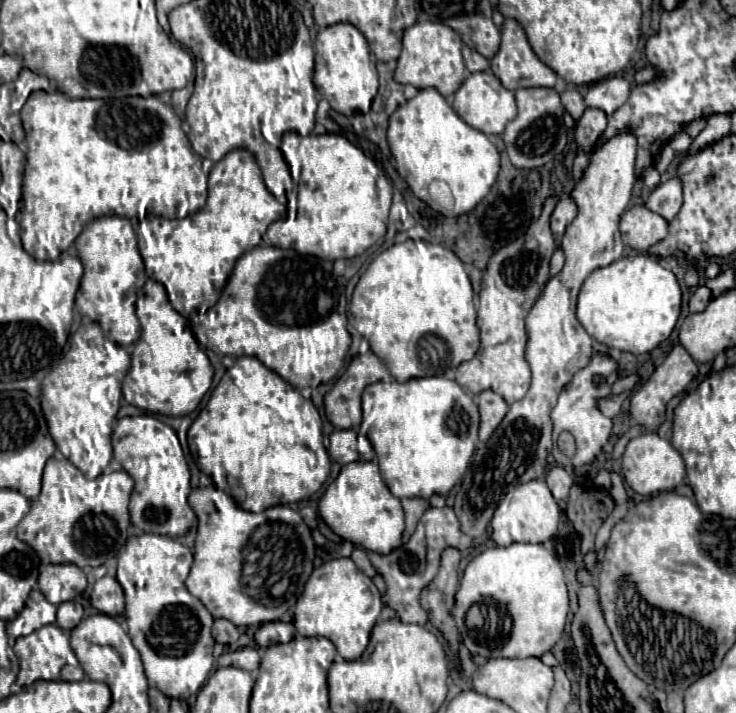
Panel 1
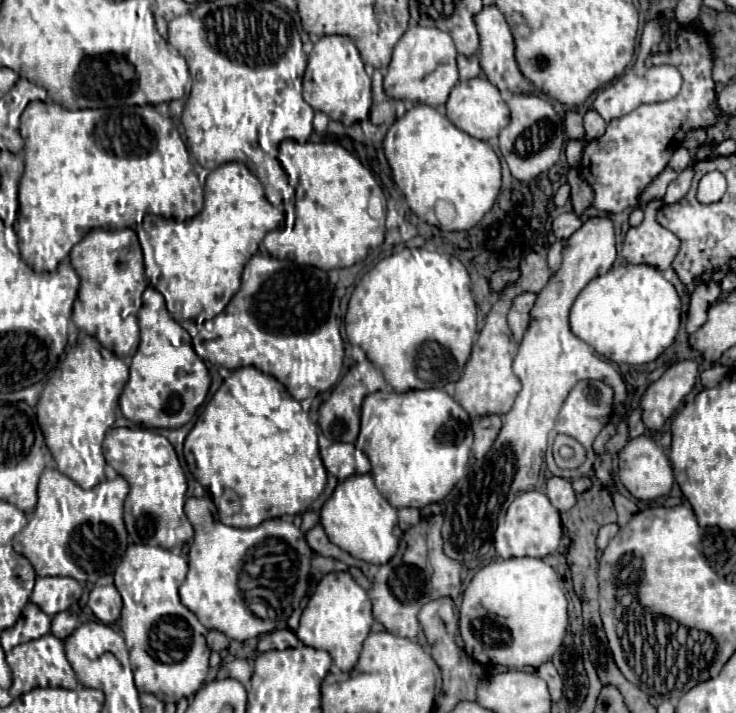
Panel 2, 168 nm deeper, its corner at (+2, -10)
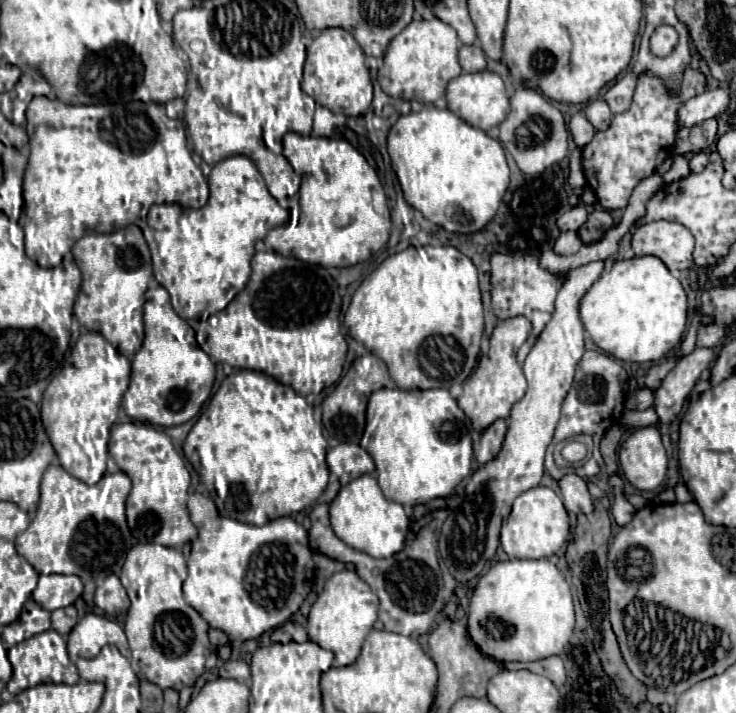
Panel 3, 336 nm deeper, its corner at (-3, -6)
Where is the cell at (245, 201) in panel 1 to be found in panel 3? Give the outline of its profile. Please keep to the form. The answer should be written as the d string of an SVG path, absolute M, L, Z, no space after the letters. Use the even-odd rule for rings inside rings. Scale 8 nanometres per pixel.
M244 155L216 163L208 184L210 195L204 207L180 211L174 215L174 225L154 231L154 239L150 239L154 277L166 287L172 307L182 319L192 319L204 309L222 311L248 283L256 241L288 219L288 211L270 195L260 171Z

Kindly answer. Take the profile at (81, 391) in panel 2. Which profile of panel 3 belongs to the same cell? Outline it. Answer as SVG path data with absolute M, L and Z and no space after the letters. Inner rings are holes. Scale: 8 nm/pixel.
M76 317L74 321L80 326L80 337L78 343L71 348L69 354L64 359L64 367L61 367L58 375L53 375L50 385L44 391L42 399L42 423L52 447L60 459L60 465L76 479L96 485L104 473L106 473L106 461L108 461L108 435L110 427L118 417L122 395L128 389L130 383L131 364L130 361L118 353L98 331L86 329Z

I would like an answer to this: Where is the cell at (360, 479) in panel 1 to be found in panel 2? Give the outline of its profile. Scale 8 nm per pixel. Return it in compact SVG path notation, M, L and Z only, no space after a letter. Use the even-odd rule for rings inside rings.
M369 473L353 475L351 479L345 479L337 485L321 509L321 525L331 543L347 551L351 557L373 565L387 563L395 555L399 537L403 533L397 525L397 509L391 507L387 499L383 499Z

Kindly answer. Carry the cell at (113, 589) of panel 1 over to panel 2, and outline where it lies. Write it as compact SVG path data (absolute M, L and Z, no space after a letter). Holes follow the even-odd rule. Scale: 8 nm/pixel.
M101 585L89 593L89 603L95 617L103 623L115 623L121 615L121 595L115 585Z

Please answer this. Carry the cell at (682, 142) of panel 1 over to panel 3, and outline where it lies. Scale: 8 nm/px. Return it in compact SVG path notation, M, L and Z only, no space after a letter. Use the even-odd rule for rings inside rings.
M674 153L672 155L672 167L664 173L664 181L666 183L674 183L674 181L680 181L684 177L690 175L690 169L688 169L688 159L680 153Z

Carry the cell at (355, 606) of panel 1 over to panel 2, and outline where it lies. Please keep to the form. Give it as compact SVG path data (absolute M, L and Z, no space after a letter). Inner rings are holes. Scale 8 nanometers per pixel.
M341 571L341 573L329 573L321 579L319 587L316 587L310 596L307 607L301 615L299 629L295 633L305 645L325 649L341 671L351 671L351 667L355 667L359 659L361 645L369 635L371 625L373 625L371 599L353 579L349 579L347 571ZM335 607L339 607L339 611Z

